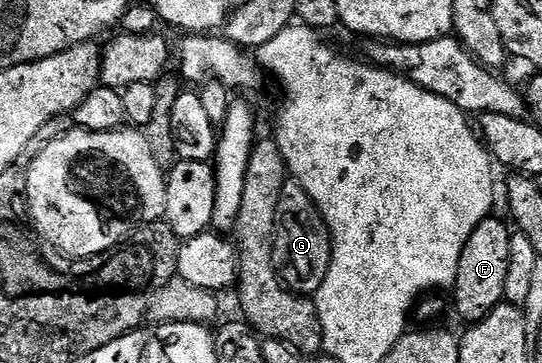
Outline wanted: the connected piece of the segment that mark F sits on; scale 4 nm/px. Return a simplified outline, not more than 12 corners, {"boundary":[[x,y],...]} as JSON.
{"boundary":[[490,217],[467,237],[451,294],[472,325],[505,297],[511,227]]}

